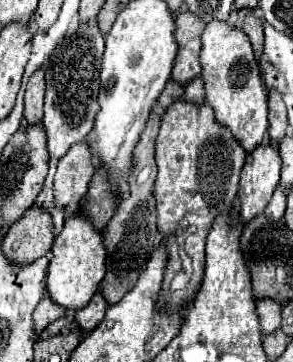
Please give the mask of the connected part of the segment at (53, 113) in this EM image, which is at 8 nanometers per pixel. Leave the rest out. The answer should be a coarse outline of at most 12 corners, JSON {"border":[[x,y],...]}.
{"border":[[79,25],[49,57],[51,159],[85,141],[99,109],[103,35]]}

